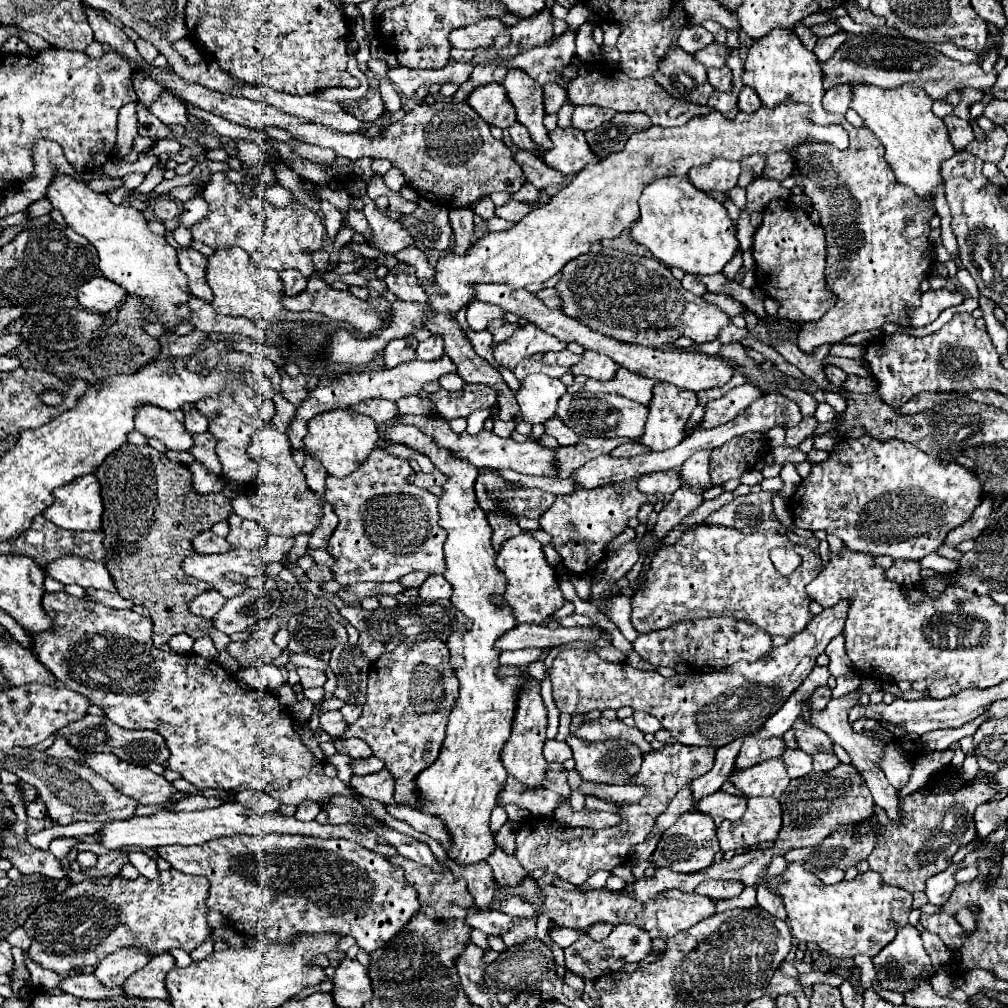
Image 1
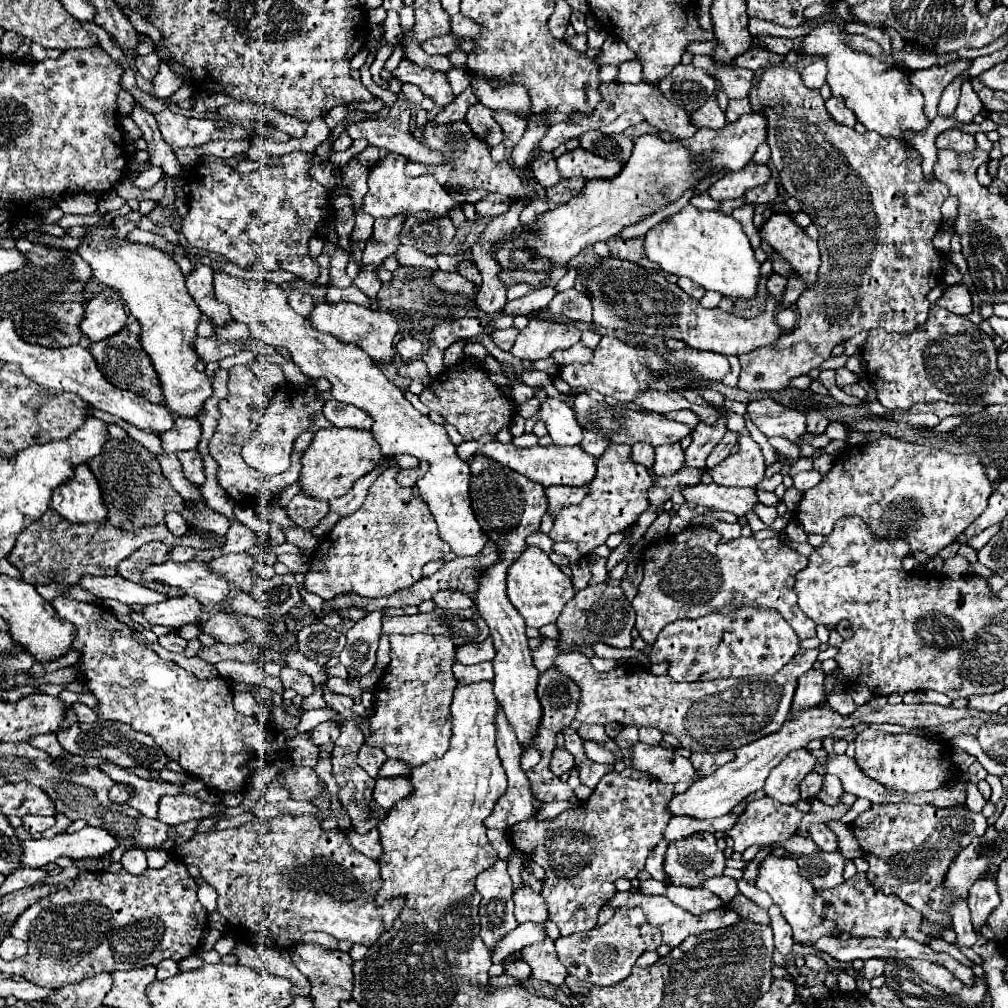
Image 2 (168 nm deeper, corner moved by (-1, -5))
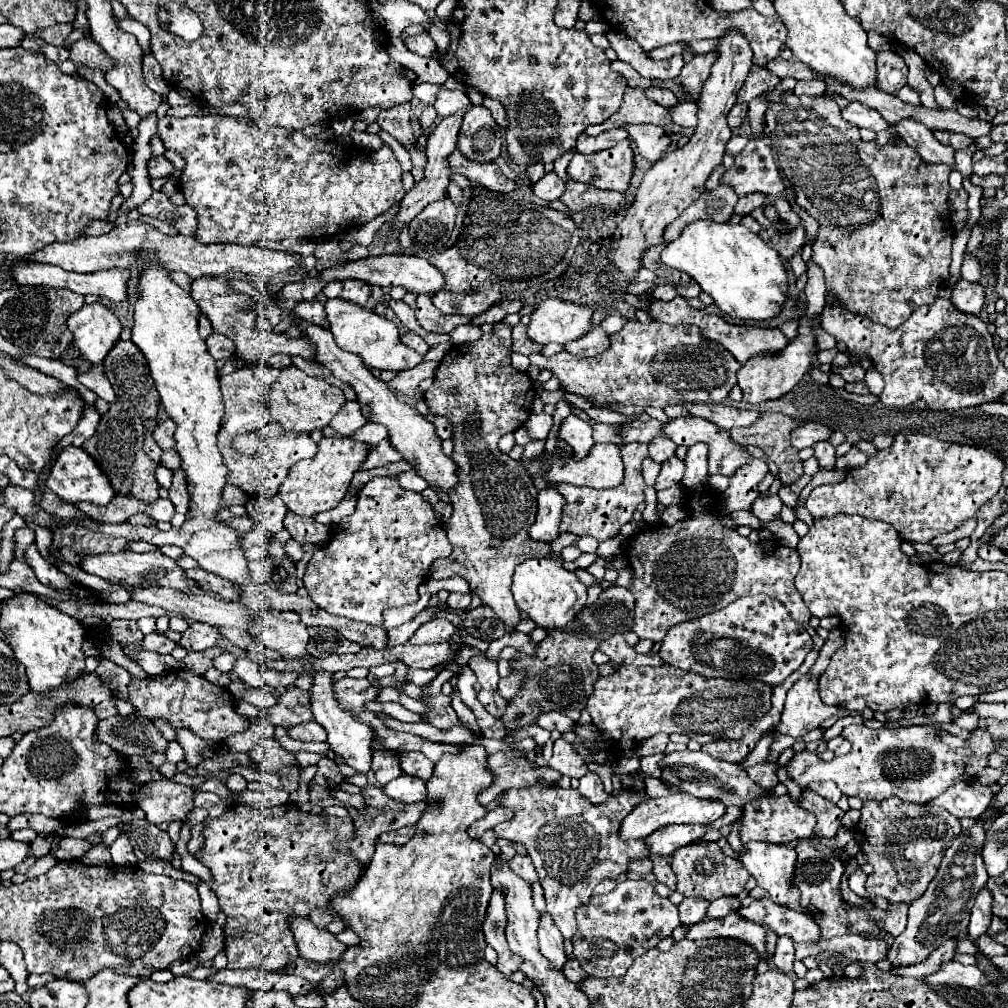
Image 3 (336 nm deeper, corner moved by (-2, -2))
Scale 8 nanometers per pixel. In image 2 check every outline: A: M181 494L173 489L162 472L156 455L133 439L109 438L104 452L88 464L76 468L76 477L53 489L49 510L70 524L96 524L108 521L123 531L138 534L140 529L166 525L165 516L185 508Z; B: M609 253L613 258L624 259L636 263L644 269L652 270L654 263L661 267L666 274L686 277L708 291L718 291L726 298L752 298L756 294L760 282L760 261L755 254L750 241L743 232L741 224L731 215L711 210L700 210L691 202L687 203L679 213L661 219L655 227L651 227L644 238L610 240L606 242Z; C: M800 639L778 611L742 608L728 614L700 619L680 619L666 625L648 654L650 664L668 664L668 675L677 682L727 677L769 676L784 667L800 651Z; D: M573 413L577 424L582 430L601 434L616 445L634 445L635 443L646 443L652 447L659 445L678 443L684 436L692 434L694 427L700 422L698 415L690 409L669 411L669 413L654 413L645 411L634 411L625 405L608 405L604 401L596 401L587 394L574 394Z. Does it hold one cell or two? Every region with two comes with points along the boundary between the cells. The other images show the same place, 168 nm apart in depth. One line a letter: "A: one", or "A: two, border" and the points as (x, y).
A: two, border (88, 464), (88, 468), (96, 479), (101, 491), (103, 504), (107, 512), (106, 520)
B: two, border (643, 238), (644, 254), (654, 262)
C: one
D: two, border (662, 415), (671, 420), (686, 423), (693, 428)

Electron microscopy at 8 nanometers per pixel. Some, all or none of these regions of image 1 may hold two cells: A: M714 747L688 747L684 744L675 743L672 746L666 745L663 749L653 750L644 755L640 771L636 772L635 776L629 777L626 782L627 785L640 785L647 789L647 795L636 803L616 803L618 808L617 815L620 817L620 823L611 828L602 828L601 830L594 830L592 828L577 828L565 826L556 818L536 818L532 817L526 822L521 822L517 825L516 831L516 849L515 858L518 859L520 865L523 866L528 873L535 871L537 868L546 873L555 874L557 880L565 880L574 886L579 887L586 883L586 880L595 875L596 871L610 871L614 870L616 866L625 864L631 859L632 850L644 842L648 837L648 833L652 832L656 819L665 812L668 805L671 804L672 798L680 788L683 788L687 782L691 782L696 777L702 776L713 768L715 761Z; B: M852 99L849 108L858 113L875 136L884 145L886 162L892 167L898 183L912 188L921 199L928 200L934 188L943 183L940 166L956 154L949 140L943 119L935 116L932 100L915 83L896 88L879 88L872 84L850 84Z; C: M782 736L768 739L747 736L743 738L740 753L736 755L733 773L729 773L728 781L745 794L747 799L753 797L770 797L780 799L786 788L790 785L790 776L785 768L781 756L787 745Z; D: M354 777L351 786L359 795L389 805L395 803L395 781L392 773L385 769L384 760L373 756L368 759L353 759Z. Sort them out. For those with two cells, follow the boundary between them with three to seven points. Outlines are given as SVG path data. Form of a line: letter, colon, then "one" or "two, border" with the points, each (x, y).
A: one
B: one
C: two, border (780, 757), (764, 759), (760, 763), (733, 772)
D: two, border (384, 769), (374, 773), (355, 775)

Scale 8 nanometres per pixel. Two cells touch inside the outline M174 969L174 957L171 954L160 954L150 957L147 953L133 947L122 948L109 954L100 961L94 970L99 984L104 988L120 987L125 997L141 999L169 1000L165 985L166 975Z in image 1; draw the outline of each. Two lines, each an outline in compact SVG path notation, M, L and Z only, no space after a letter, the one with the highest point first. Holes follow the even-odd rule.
M122 948L101 960L93 973L104 988L119 987L132 973L146 966L148 960L150 956L140 949Z
M160 954L150 957L146 966L132 973L120 987L125 997L169 1000L165 985L166 975L174 969L174 957Z

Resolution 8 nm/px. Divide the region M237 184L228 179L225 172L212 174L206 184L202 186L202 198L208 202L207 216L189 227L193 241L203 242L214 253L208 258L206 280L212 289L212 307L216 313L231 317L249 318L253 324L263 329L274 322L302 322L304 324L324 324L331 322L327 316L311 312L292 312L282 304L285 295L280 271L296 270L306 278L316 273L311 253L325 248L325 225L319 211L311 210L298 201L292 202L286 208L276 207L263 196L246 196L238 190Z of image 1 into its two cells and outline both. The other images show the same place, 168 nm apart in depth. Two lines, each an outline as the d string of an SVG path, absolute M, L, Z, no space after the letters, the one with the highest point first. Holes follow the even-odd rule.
M225 172L212 174L202 186L202 198L208 202L207 216L189 227L193 241L203 242L212 250L233 247L245 250L251 263L260 268L271 268L278 273L296 270L306 278L316 273L311 253L325 248L325 225L319 211L311 210L298 201L286 208L276 207L263 196L246 196Z
M241 248L215 250L208 258L206 280L213 293L212 307L221 315L249 318L253 324L263 329L274 322L302 322L304 324L331 322L322 314L308 311L292 312L286 309L282 304L282 297L285 295L283 282L277 270L254 266L248 254Z

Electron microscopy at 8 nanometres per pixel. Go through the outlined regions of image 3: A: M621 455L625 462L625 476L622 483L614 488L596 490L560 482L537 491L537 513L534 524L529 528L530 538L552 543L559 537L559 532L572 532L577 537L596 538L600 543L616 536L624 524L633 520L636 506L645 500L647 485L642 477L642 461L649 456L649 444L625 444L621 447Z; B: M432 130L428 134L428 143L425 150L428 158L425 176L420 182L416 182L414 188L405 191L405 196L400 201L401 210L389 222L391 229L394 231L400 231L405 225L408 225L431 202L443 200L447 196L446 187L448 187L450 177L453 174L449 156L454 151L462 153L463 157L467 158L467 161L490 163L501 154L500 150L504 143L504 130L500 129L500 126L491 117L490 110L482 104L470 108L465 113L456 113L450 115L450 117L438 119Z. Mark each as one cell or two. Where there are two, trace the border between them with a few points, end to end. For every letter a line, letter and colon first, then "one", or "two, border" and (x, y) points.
A: two, border (555, 485), (564, 500), (558, 527), (559, 531)
B: two, border (464, 113), (456, 139), (457, 150)

